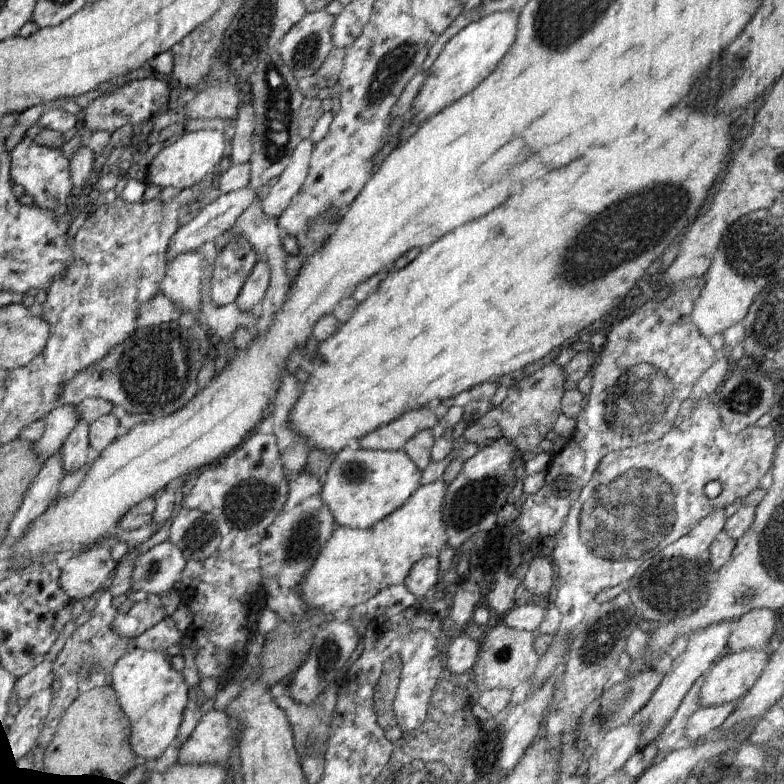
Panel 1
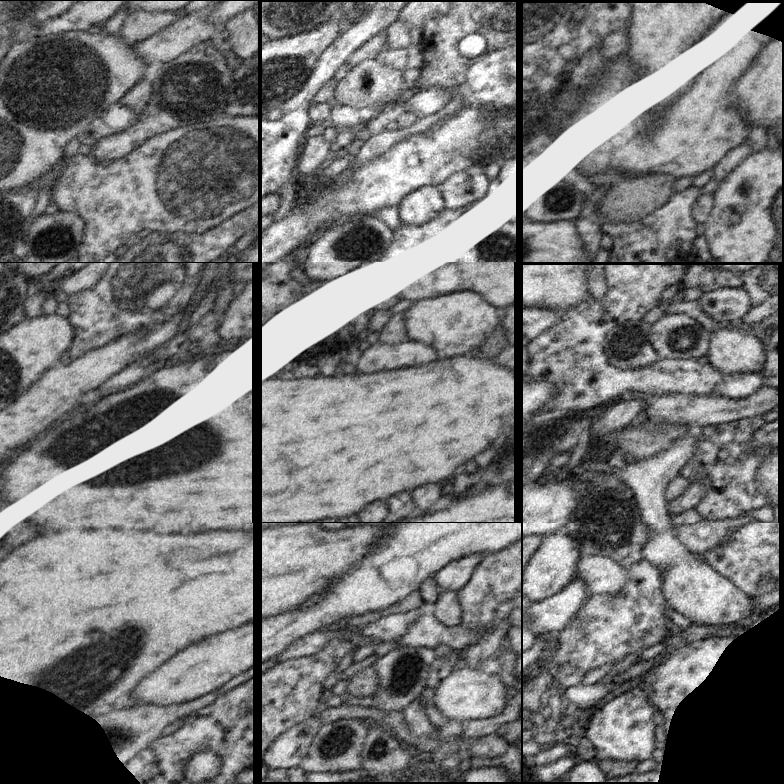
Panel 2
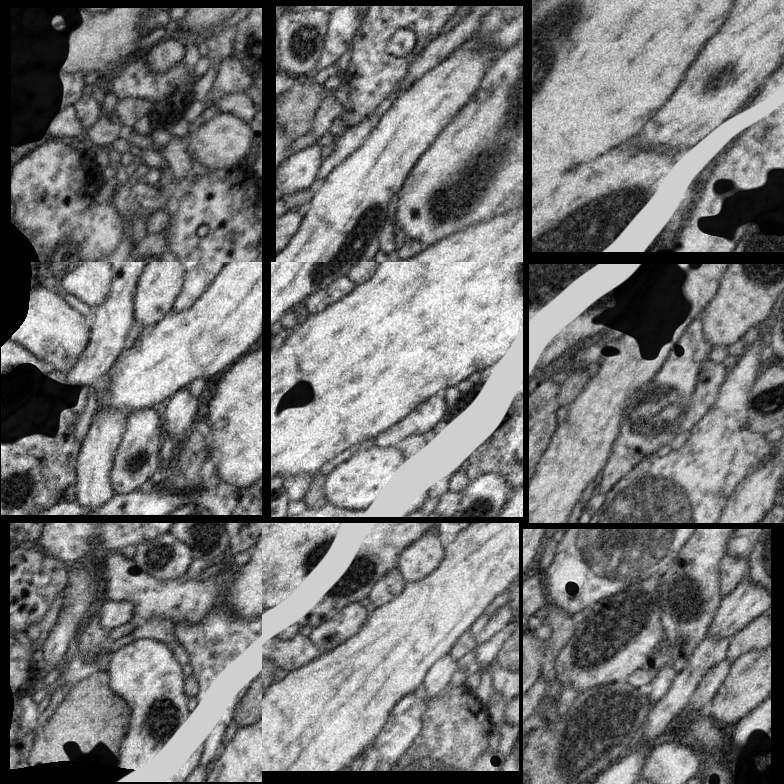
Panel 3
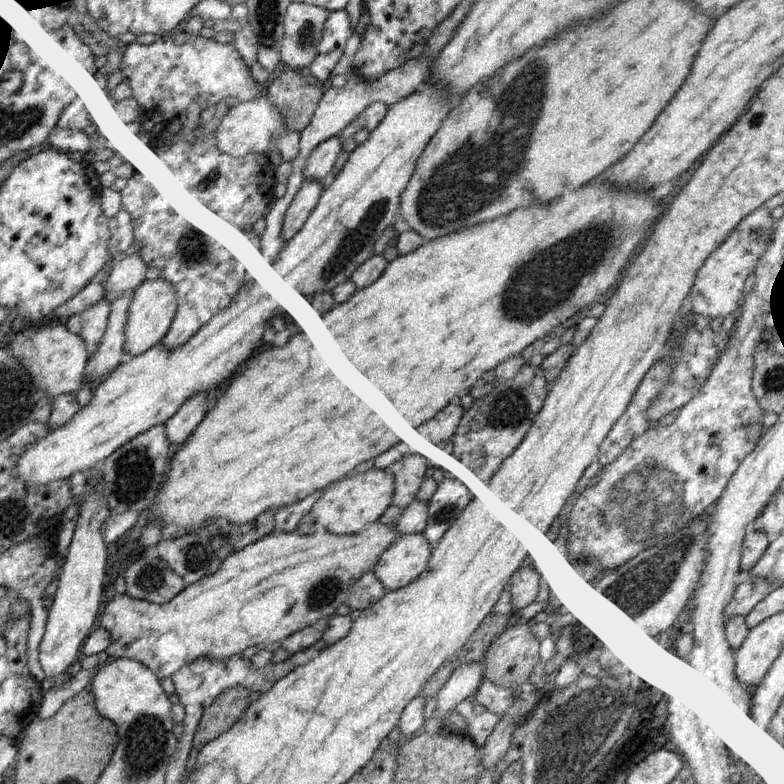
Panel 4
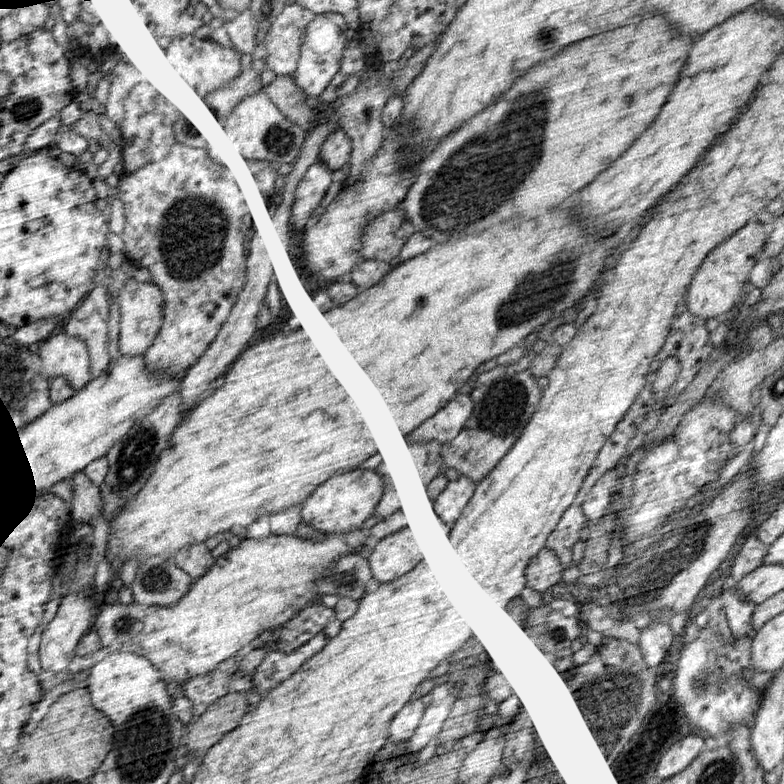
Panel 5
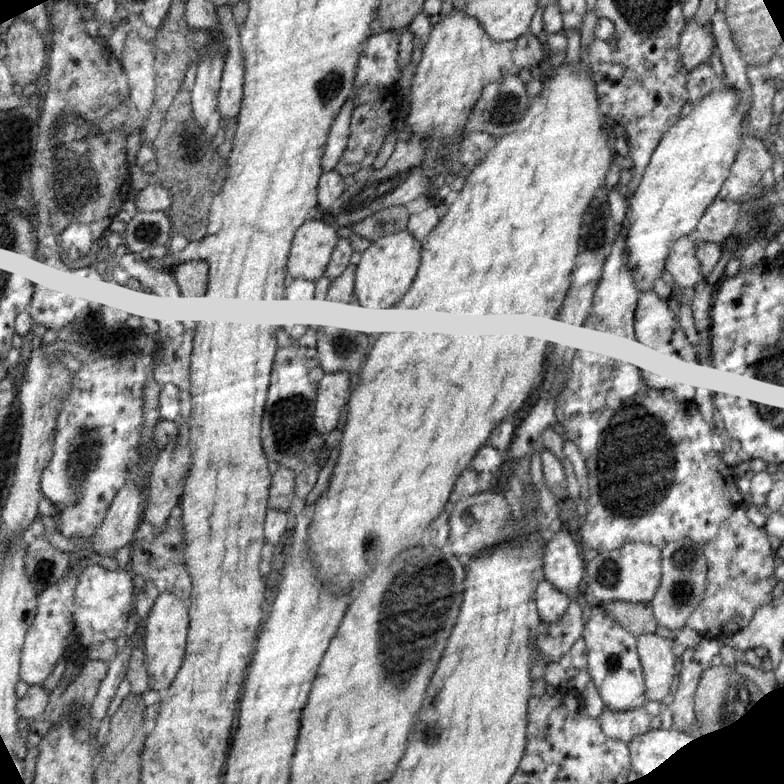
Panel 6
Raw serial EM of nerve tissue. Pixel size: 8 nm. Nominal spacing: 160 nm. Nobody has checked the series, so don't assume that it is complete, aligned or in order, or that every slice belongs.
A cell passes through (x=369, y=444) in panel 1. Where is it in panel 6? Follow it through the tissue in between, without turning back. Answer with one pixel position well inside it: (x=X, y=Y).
(x=330, y=389)

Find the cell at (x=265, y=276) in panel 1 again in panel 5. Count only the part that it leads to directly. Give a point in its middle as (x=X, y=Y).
(x=316, y=182)

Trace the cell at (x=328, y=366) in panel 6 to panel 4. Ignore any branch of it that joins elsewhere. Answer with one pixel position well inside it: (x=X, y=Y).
(x=409, y=472)

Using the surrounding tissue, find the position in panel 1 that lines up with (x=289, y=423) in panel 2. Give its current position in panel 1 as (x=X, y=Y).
(x=482, y=335)

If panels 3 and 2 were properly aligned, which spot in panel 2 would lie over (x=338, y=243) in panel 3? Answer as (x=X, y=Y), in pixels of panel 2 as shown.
(x=393, y=555)

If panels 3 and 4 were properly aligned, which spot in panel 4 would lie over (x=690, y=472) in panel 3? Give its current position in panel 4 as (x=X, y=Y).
(x=691, y=452)

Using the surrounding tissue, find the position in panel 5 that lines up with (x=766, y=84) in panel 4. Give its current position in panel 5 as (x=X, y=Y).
(x=768, y=86)

